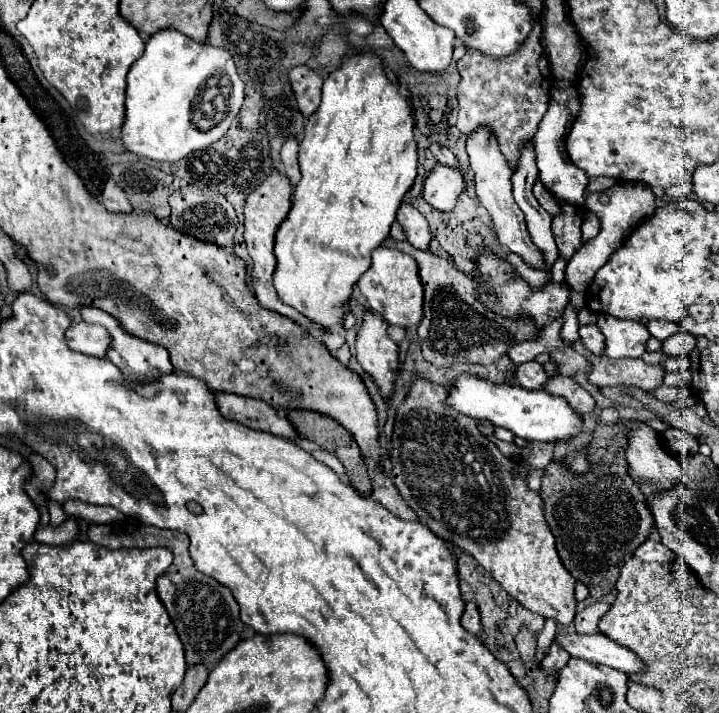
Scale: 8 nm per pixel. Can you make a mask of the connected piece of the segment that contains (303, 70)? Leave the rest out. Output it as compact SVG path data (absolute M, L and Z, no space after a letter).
M296 66L290 72L290 86L296 98L296 104L300 108L300 112L308 118L320 104L320 88L322 88L324 78L308 68L308 66Z

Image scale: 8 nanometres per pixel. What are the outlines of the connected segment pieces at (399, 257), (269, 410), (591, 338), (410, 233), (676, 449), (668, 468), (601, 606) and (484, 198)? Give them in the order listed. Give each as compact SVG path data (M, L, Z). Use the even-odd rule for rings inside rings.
M382 246L376 248L372 252L370 268L358 280L358 288L368 300L370 308L376 314L380 314L388 324L402 326L402 328L420 324L424 292L422 292L422 284L418 278L418 266L412 256L400 250L394 250L394 248L382 248Z
M212 392L212 394L224 418L254 430L276 434L280 438L296 438L296 430L292 428L292 424L284 416L280 416L270 404L236 394L224 394L224 392Z
M588 324L580 328L580 338L584 342L584 346L588 350L592 350L594 354L600 354L604 348L604 336L600 334L600 330L596 328L596 324Z
M402 202L400 208L398 208L398 214L396 214L396 220L400 222L400 226L406 234L406 240L414 248L428 250L428 244L430 244L430 238L432 238L432 234L428 230L428 222L412 204Z
M670 428L662 434L662 438L666 440L669 450L679 456L687 456L698 453L698 440L688 432L680 430L680 428Z
M630 422L630 444L628 444L628 474L630 478L644 490L644 492L668 492L670 488L674 488L676 484L682 482L684 478L684 470L678 464L678 460L674 456L670 456L658 440L658 434L652 432L652 428L648 428L642 422Z
M596 602L596 604L584 608L582 612L578 612L576 618L574 618L574 628L576 628L576 632L578 632L578 634L598 634L598 632L600 632L598 622L600 622L600 618L608 612L608 608L610 608L610 604L606 604L606 602Z
M476 128L476 132L472 132L472 136L466 138L466 152L470 156L470 166L474 170L474 186L476 186L478 200L492 216L492 224L496 228L500 244L504 244L512 252L516 252L526 264L536 266L536 268L546 268L538 248L530 240L530 234L524 224L524 214L518 208L518 204L514 202L512 182L510 182L512 168L510 168L508 160L504 160L504 154L500 152L500 148L496 144L496 136L492 136L492 132L488 132L488 128Z

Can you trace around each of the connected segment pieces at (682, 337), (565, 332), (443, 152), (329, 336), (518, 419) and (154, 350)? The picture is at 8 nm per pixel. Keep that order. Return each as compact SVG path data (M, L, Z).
M680 330L672 334L668 340L664 340L666 356L688 356L694 348L696 348L696 338L686 330Z
M570 306L564 312L564 326L560 336L568 342L576 342L578 340L578 318L576 318L576 310L572 310Z
M432 144L432 146L430 146L430 152L434 154L434 158L436 158L440 164L450 166L450 168L458 168L458 160L456 160L456 156L454 156L448 148L444 148L444 146L440 146L440 144Z
M272 170L272 174L266 178L266 182L262 186L258 186L256 190L252 190L246 198L246 206L244 206L244 238L246 238L246 246L248 246L248 254L254 262L252 268L252 290L256 294L256 300L274 312L280 312L282 316L294 320L296 324L300 324L304 330L308 330L314 338L318 338L320 342L326 344L326 348L330 348L330 352L334 354L342 344L344 344L344 328L334 326L334 328L320 328L320 324L312 324L312 320L308 320L304 314L296 312L292 306L284 304L278 298L278 292L272 284L272 276L274 276L274 268L276 268L276 258L274 258L274 242L276 242L276 230L278 226L286 220L288 212L290 212L290 196L292 196L292 186L288 182L288 178L284 174L280 174L278 170Z
M470 374L456 378L446 404L476 420L490 420L494 426L502 426L530 442L568 442L578 436L584 426L582 416L578 416L578 412L560 396L552 396L546 390L526 390L518 384L492 384Z
M80 306L78 308L80 316L84 322L88 324L102 324L108 334L112 336L112 344L108 346L108 354L106 358L116 364L122 372L122 376L126 378L126 382L138 382L138 384L144 384L144 382L152 382L152 380L158 380L160 376L164 374L172 374L172 364L170 364L170 358L168 358L168 350L164 350L164 346L156 346L152 342L146 342L146 340L140 340L132 334L128 334L120 322L116 322L110 314L106 314L104 310L98 310L98 308L90 308L90 306Z

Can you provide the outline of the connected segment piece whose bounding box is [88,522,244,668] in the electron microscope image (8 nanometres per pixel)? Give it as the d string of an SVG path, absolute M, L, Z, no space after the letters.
M112 522L112 524L90 526L88 538L108 548L134 548L134 542L152 542L152 546L166 546L172 550L174 564L156 582L156 592L178 630L178 636L186 650L186 662L190 666L204 664L208 668L214 668L222 660L222 656L240 642L244 624L240 622L240 616L238 616L238 604L226 586L204 576L202 572L196 572L192 558L188 554L186 534L176 530L160 530L154 526L134 526L128 522Z

